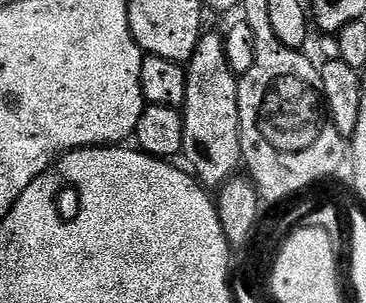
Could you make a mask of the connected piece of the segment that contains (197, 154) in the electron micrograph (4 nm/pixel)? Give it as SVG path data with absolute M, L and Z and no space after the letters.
M221 32L203 33L192 59L186 65L186 78L186 102L180 110L184 119L184 147L181 156L190 160L189 168L193 176L207 190L217 191L239 172L243 164L238 106L240 77L228 63L226 38Z

